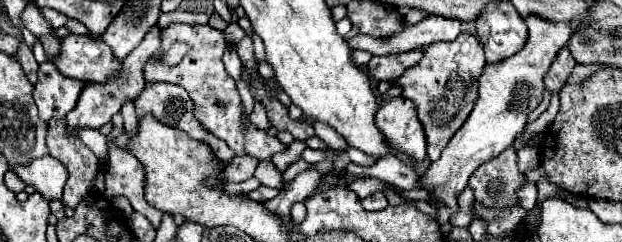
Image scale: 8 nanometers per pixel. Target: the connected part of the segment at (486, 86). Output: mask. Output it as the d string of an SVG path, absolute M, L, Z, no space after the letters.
M526 16L524 22L528 26L526 46L508 60L484 66L478 80L476 108L470 112L462 128L446 144L440 160L432 162L426 174L422 176L424 188L434 190L434 200L442 202L442 206L438 208L440 216L436 218L438 224L448 222L448 218L454 212L458 212L458 194L466 188L472 172L484 162L496 158L506 148L510 148L516 136L524 130L528 114L536 110L542 102L544 74L552 66L558 52L568 44L570 34L574 30L570 22L552 22L540 16Z

